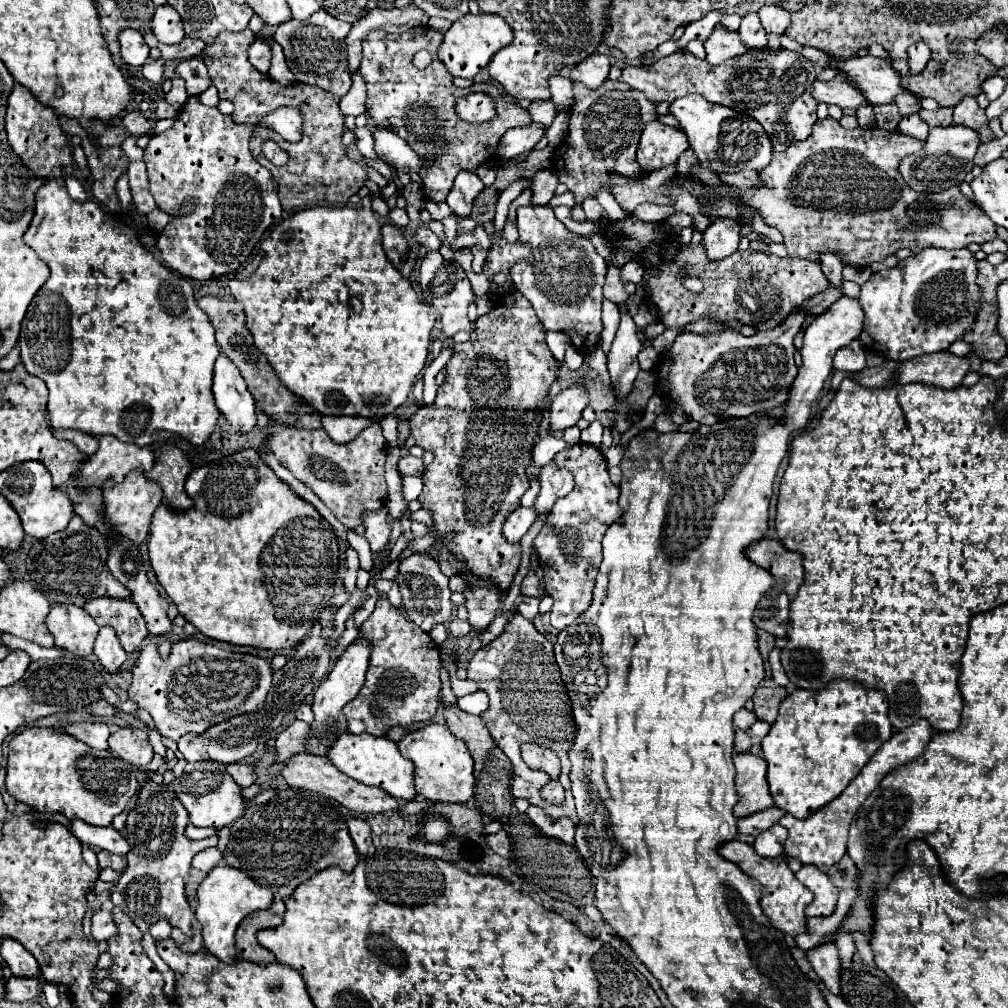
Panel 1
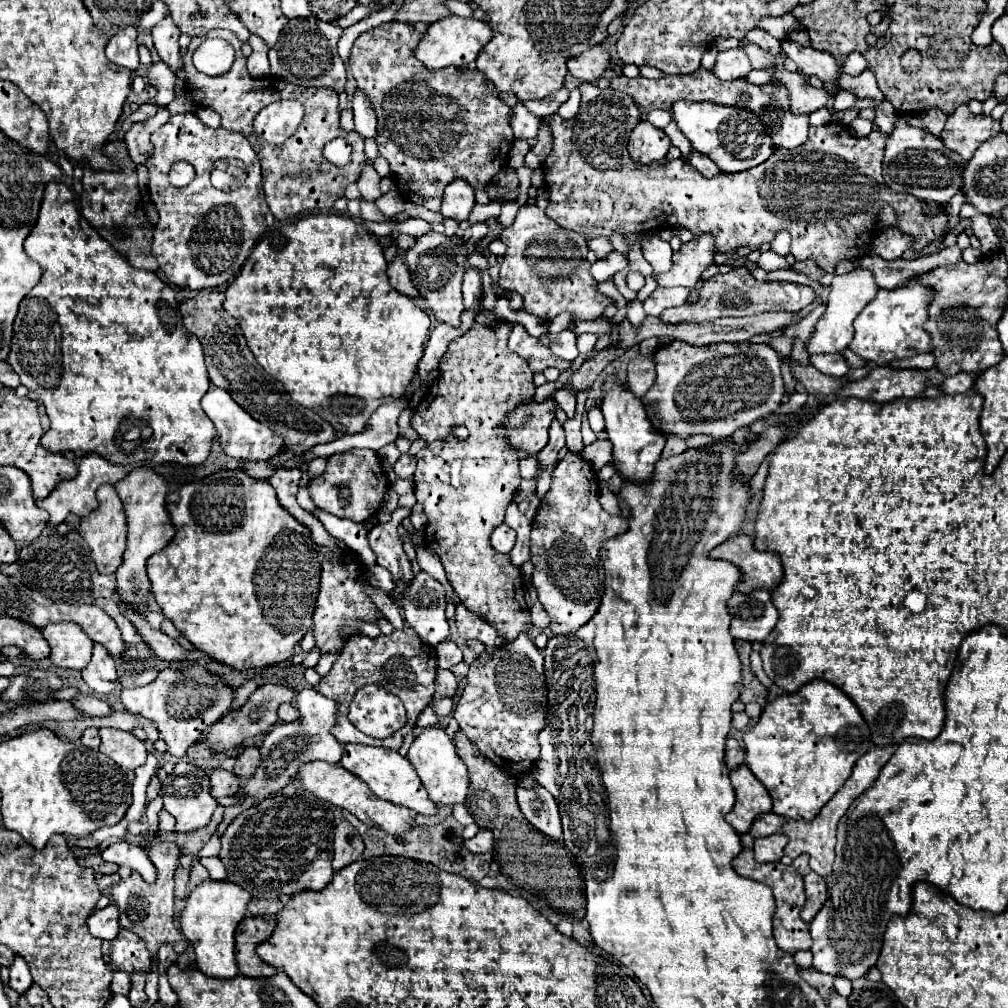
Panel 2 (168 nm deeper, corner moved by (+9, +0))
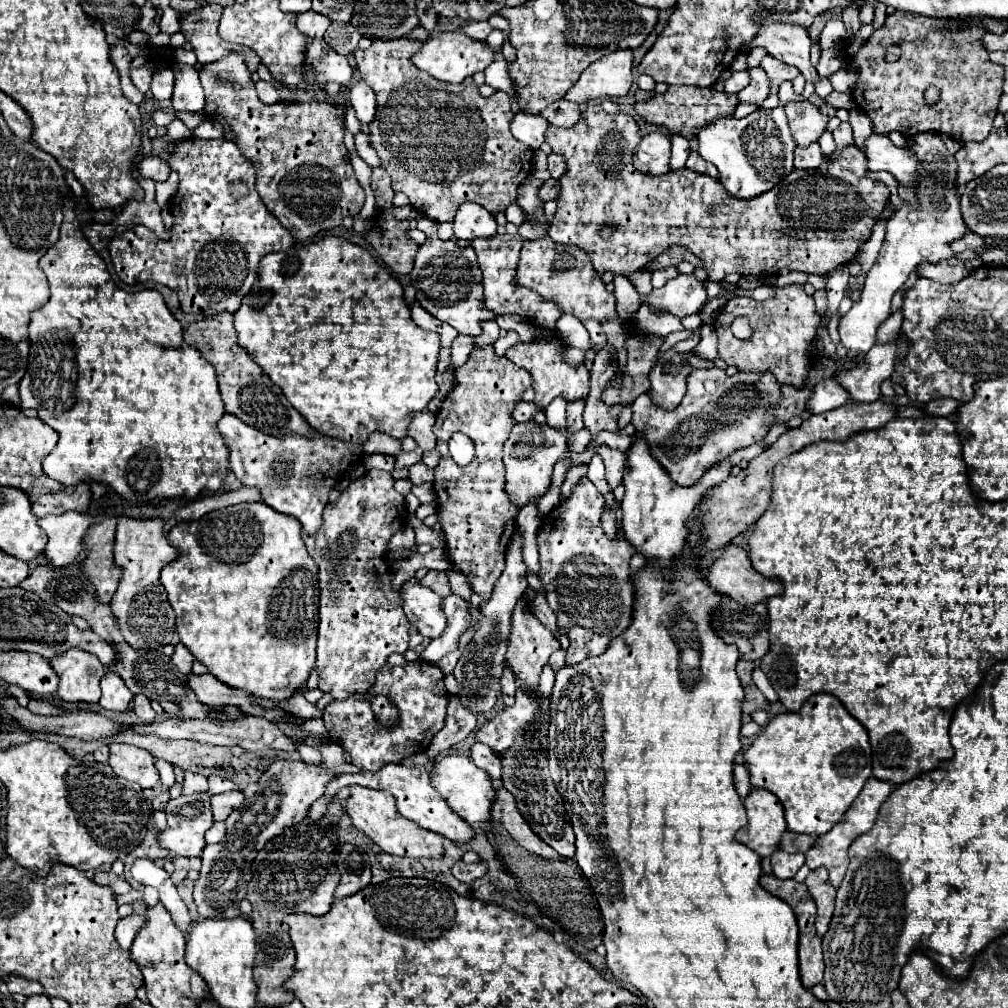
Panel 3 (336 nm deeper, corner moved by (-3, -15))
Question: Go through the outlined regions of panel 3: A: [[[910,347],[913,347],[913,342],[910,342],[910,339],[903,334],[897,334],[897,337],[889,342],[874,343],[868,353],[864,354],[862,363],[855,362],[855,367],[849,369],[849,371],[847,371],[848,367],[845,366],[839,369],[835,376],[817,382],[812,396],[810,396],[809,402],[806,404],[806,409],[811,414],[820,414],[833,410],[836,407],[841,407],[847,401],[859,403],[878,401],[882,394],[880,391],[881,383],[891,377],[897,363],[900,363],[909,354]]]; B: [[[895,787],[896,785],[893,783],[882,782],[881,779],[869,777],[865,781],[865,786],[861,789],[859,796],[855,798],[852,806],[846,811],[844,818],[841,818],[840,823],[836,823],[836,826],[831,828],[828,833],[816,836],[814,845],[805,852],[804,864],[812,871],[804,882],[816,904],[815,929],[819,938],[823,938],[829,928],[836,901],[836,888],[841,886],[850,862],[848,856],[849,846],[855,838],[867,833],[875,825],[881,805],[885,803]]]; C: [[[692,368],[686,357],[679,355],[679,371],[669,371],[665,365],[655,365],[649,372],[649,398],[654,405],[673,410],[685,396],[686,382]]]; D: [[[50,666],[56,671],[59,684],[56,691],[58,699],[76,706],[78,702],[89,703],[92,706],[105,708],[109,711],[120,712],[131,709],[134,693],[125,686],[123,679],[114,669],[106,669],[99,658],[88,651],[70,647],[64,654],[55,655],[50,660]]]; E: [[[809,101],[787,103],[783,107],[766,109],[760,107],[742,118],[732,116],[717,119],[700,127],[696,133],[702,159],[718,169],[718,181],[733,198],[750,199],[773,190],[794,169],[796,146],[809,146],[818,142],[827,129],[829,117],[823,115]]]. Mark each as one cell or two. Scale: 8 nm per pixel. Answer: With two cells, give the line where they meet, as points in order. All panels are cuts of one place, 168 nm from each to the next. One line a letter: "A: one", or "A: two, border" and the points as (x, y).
A: two, border (835, 376), (844, 388), (851, 400)
B: two, border (812, 870), (819, 866), (824, 866), (827, 871), (828, 880), (836, 887)
C: one
D: two, border (107, 669), (99, 682), (101, 694), (97, 705)
E: two, border (784, 109), (790, 135), (796, 145)

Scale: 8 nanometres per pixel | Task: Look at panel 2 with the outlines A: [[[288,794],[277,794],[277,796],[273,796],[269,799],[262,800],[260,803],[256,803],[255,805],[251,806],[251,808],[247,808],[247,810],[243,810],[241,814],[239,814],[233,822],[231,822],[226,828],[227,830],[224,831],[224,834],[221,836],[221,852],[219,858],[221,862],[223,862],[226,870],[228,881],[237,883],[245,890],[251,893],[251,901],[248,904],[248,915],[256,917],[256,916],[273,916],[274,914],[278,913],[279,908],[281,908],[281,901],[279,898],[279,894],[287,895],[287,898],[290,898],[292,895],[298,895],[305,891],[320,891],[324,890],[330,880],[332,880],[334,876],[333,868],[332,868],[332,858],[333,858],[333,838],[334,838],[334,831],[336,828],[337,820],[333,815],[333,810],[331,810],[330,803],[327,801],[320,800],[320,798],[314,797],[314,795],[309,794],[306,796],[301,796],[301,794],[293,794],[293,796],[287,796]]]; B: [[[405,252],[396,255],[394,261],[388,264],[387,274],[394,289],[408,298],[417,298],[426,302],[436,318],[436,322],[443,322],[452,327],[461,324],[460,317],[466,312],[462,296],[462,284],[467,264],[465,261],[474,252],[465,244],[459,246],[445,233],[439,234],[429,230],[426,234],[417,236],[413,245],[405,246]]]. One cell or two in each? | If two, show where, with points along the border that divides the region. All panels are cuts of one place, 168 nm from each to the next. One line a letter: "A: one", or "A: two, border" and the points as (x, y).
A: one
B: two, border (402, 253), (404, 265), (410, 275), (410, 282), (420, 296)

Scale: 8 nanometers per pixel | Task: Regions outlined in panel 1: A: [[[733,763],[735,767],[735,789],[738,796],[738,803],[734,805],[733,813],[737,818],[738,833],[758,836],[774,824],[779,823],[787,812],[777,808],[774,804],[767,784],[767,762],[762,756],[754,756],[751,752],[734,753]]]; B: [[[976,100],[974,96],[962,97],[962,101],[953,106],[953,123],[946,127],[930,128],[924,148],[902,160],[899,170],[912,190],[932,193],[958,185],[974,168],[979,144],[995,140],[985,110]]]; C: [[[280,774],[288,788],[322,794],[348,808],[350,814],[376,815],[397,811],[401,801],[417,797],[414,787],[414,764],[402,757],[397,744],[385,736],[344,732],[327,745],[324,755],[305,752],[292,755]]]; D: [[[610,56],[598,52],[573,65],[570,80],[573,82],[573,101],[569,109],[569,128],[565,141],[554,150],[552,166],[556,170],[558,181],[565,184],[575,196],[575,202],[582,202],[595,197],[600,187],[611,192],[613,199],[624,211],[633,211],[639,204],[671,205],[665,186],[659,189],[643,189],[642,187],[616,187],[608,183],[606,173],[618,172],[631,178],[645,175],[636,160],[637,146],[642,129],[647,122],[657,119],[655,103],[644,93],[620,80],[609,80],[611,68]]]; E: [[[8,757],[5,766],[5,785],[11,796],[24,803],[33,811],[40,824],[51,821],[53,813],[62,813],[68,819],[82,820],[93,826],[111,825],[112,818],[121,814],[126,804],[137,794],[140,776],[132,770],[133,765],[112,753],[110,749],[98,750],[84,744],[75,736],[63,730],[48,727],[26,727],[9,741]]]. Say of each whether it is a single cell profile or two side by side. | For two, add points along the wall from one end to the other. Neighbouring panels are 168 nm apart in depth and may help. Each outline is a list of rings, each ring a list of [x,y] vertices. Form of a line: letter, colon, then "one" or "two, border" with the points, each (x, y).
A: two, border (775, 805), (759, 809), (737, 819)
B: two, border (952, 123), (972, 127), (979, 134), (981, 142)
C: two, border (324, 754), (343, 773), (368, 785), (380, 787), (400, 801)
D: two, border (607, 79), (594, 89), (590, 89), (584, 83), (573, 83)
E: one

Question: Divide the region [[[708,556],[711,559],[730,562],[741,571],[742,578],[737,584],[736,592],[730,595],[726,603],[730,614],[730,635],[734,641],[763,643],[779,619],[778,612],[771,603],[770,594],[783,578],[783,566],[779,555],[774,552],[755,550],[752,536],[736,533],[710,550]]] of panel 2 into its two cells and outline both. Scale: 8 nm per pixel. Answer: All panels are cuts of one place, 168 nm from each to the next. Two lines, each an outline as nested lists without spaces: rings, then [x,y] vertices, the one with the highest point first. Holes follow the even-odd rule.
[[[736,533],[710,550],[708,556],[711,559],[730,562],[741,571],[742,578],[736,591],[742,594],[752,592],[752,589],[771,591],[783,578],[779,555],[755,550],[753,537],[749,535]]]
[[[752,589],[742,594],[733,592],[726,603],[730,614],[730,635],[734,641],[764,642],[779,619],[771,603],[770,591]]]

